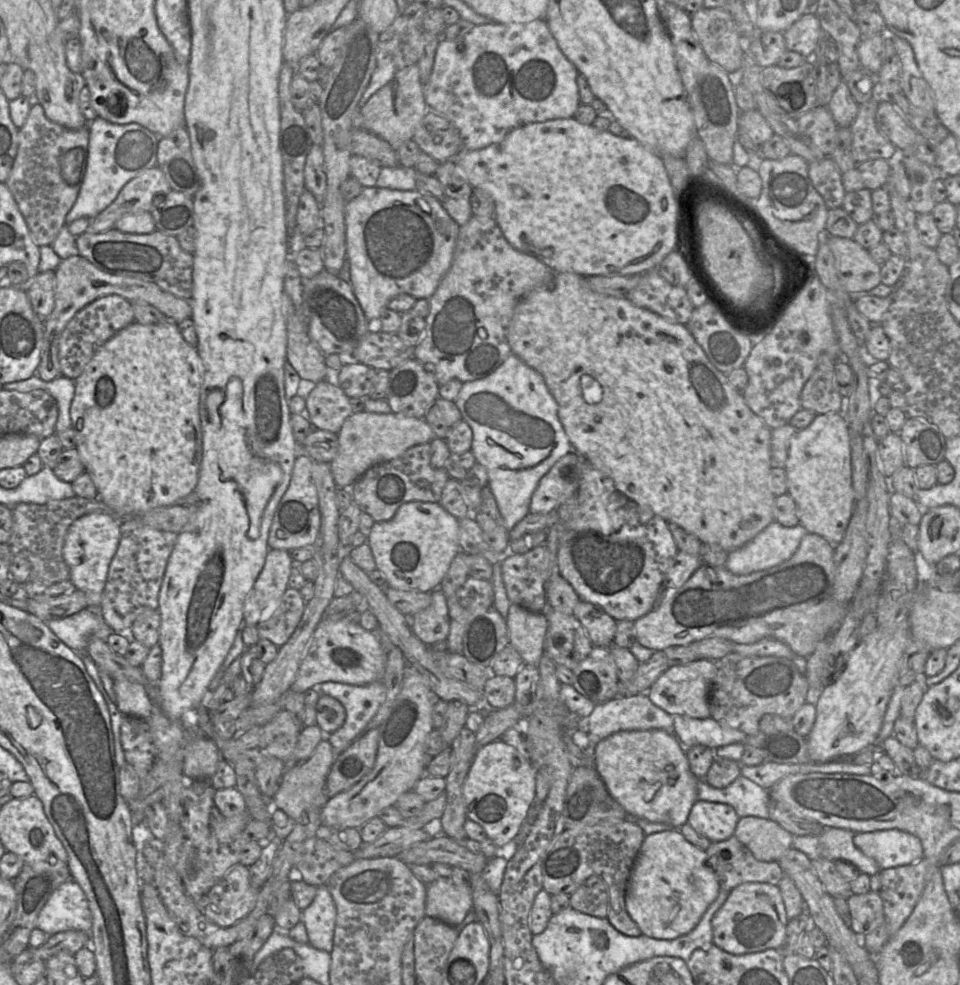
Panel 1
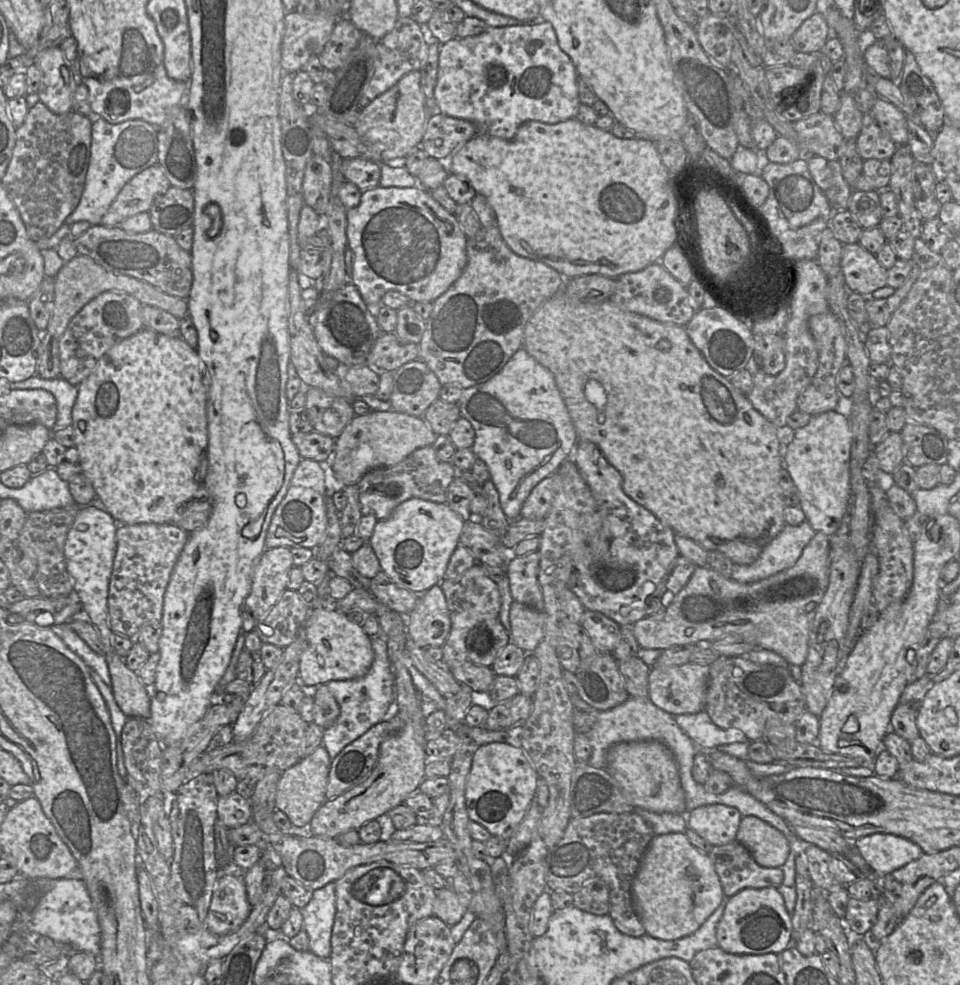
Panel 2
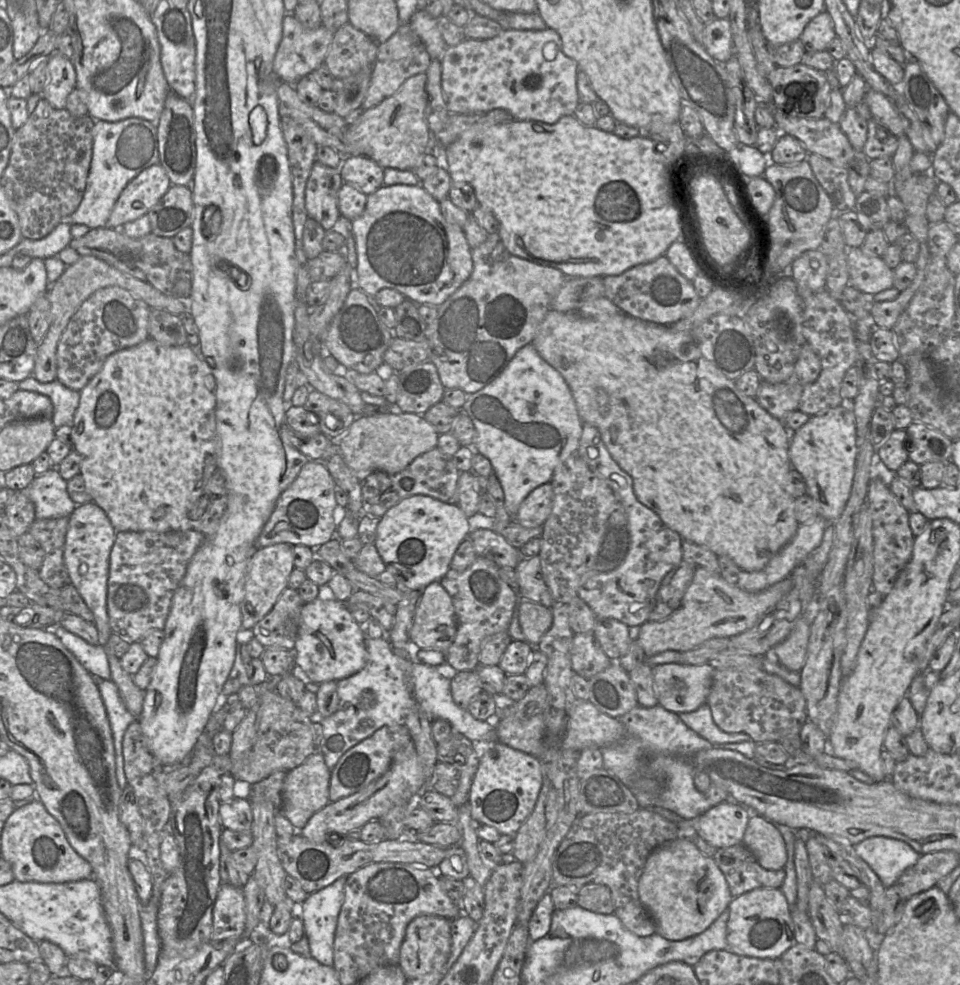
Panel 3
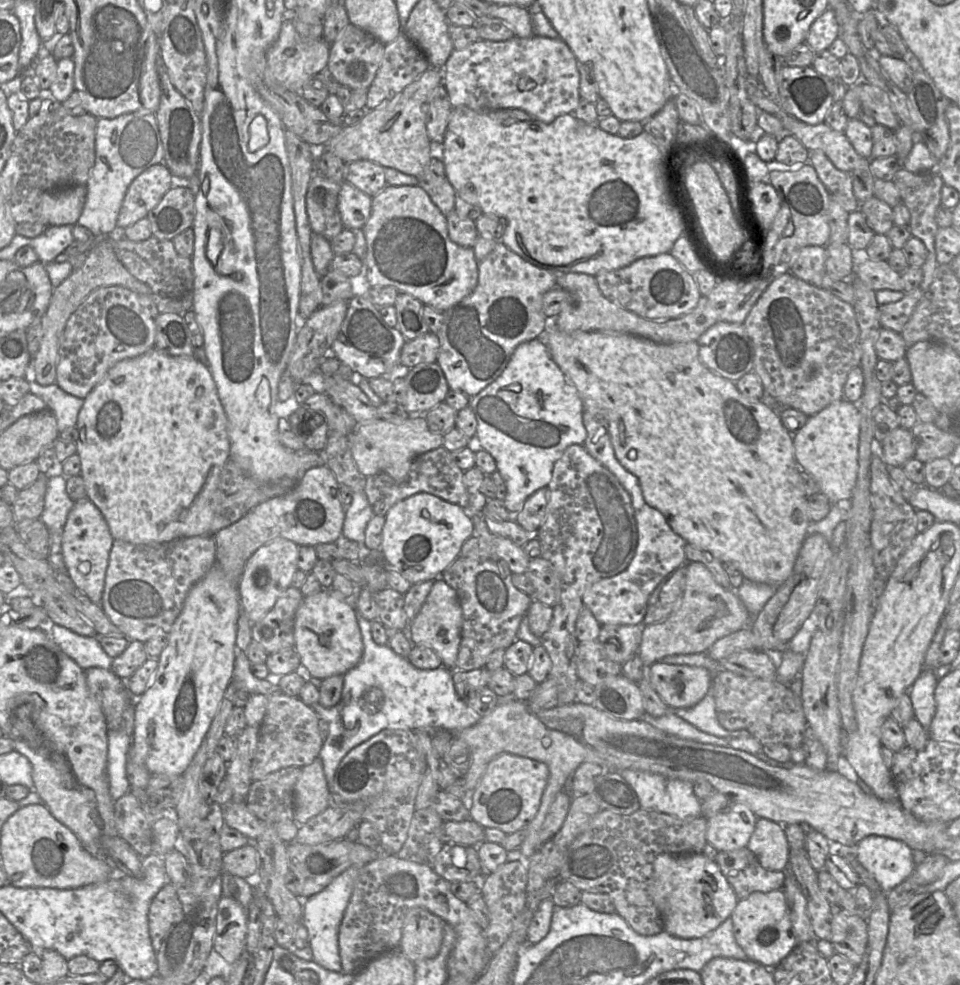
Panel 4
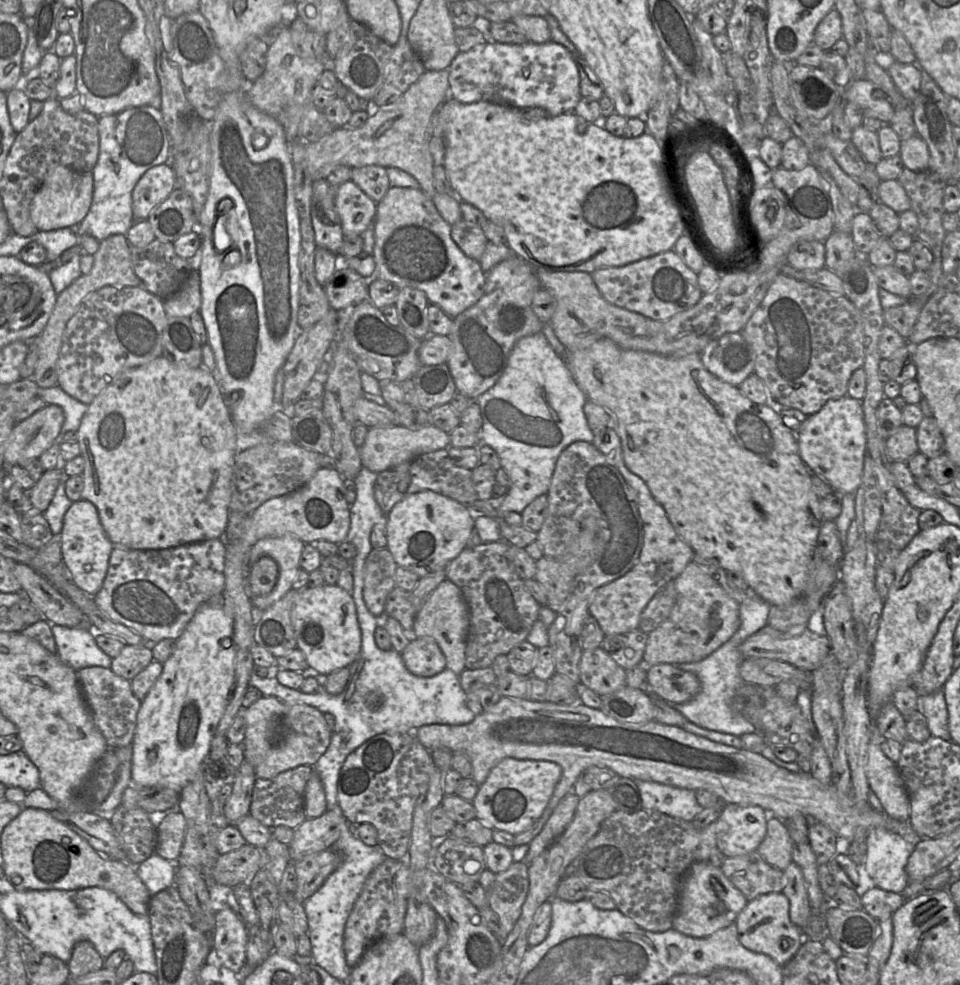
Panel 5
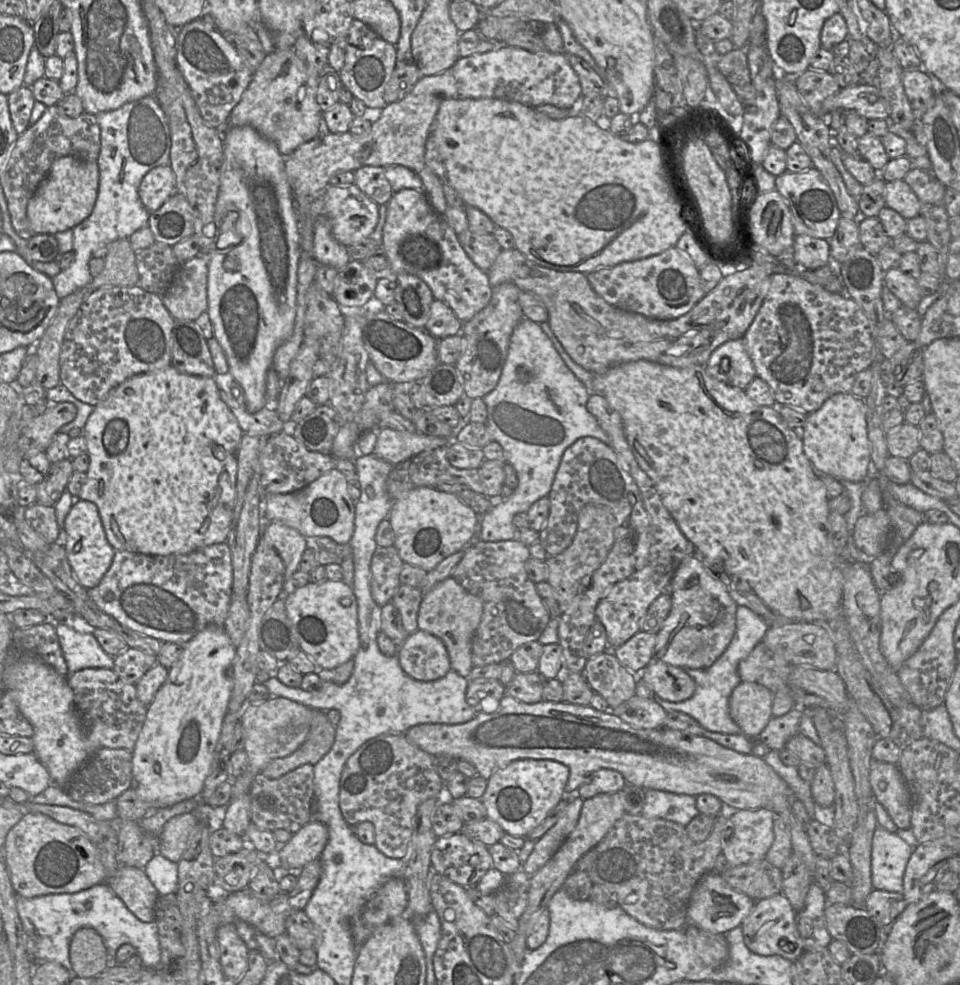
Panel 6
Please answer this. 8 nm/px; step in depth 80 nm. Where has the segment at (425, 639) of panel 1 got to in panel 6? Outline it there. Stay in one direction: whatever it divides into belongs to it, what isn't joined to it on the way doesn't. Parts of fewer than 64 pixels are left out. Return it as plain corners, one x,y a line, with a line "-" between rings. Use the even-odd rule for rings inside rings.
452,576
447,577
426,592
419,606
418,629
439,637
445,644
451,669
467,678
473,669
471,651
472,637
483,613
480,598
468,592

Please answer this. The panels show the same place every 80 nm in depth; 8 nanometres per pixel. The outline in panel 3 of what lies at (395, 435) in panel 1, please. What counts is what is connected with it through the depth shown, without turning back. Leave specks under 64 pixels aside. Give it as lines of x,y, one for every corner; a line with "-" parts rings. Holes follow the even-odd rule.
395,411
371,416
357,416
347,431
336,441
336,449
352,473
363,480
375,471
396,474
404,470
417,456
437,447
439,434
423,417

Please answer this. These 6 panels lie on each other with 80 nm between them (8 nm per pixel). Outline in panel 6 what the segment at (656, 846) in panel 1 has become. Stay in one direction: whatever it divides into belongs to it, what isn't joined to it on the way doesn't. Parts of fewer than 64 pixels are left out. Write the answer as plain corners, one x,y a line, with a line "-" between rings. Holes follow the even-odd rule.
709,872
699,880
692,892
687,910
687,925
714,934
726,934
735,927
741,926
754,905
754,900
731,888
720,874

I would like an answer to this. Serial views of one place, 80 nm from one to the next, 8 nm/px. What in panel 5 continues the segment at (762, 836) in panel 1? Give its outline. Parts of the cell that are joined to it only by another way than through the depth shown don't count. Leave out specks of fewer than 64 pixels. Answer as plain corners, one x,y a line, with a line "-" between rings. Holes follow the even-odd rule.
769,816
766,836
757,852
768,864
783,872
792,862
792,845
785,822
778,817

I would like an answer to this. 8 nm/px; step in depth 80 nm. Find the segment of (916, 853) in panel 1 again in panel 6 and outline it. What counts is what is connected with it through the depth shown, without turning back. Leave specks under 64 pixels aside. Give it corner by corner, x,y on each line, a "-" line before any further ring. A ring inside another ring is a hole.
876,828
871,851
873,889
903,893
904,873
915,846
907,834

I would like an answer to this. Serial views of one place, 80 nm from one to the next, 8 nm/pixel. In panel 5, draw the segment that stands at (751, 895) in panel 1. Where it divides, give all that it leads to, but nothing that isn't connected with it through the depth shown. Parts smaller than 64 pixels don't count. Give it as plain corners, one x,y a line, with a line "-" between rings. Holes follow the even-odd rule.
782,891
748,901
735,920
740,943
752,952
768,955
780,966
789,962
804,940
802,930
790,920
789,909
789,900

